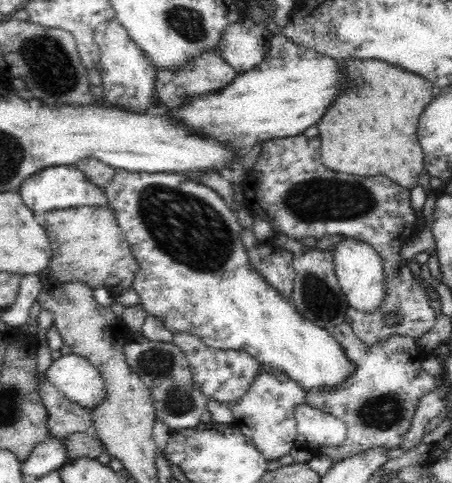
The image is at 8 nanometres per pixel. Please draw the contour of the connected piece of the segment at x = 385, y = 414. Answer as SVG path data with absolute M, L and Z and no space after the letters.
M342 322L335 325L330 333L332 337L340 344L344 350L345 356L351 365L354 365L353 372L334 389L328 386L316 386L316 389L305 391L306 404L323 410L334 417L338 417L344 421L347 426L347 437L344 443L337 446L320 446L314 453L320 456L326 455L332 458L334 464L343 461L345 458L359 455L370 447L381 445L391 450L391 457L396 449L400 449L405 434L412 428L415 412L422 401L422 397L426 393L430 393L436 388L436 379L427 372L422 372L422 361L426 358L426 353L413 337L406 337L400 334L384 338L382 341L376 342L374 345L366 345L362 343L353 332L352 326L348 322Z

